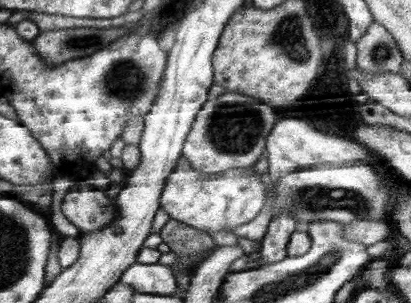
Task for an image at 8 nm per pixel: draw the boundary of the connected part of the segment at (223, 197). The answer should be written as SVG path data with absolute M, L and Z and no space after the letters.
M181 153L173 173L166 181L160 205L170 219L184 223L203 233L213 231L232 232L235 227L255 219L265 207L266 181L249 168L231 168L215 175L204 174L191 167L190 161Z

